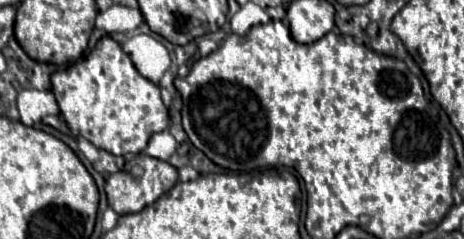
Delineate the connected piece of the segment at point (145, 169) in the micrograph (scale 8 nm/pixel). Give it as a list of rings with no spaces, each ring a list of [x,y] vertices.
[[[137,154],[133,160],[129,160],[123,166],[123,170],[119,170],[119,172],[115,172],[107,178],[105,192],[107,192],[107,198],[109,198],[109,206],[117,214],[131,214],[131,212],[139,212],[145,206],[149,206],[151,202],[155,202],[177,180],[179,180],[177,168],[171,166],[169,162],[159,160],[159,158],[151,158],[151,156],[145,156],[145,154]]]

